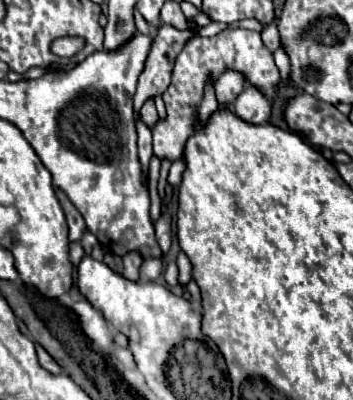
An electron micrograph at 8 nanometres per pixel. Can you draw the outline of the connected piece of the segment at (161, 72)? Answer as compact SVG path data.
M161 25L155 33L155 43L151 45L151 55L147 57L147 67L139 77L137 93L133 97L133 117L137 121L139 109L147 99L161 95L171 81L171 67L183 45L193 37L191 29L175 29L171 25Z

